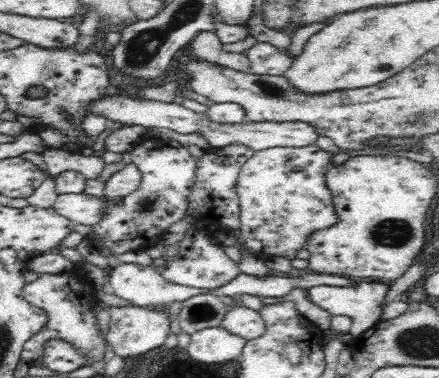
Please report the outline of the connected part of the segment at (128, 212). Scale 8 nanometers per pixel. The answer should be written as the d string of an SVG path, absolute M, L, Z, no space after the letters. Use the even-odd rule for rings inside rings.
M147 134L130 151L121 154L122 159L118 164L106 164L102 170L103 180L87 180L83 192L92 197L104 197L105 182L117 171L124 170L129 164L139 170L141 185L137 191L128 195L122 204L111 204L105 210L106 215L102 217L102 221L90 225L104 246L98 244L98 250L108 257L160 245L163 233L173 223L185 217L188 211L188 195L192 193L196 177L196 160L193 159L192 153L188 152L188 148L176 140L165 141Z

